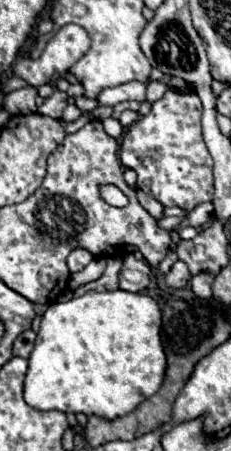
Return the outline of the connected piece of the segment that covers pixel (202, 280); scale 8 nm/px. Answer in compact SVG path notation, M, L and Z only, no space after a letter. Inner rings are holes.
M202 272L202 274L196 274L196 276L192 276L192 280L190 280L190 288L192 288L192 292L198 296L198 298L202 298L202 300L210 300L212 298L212 276L210 274L206 274L206 272Z

